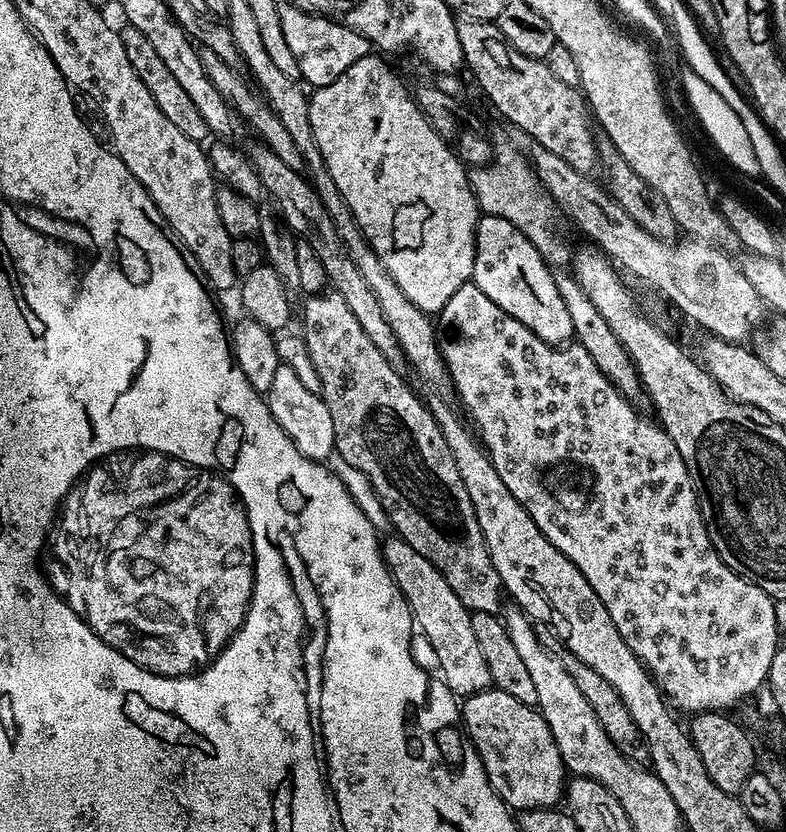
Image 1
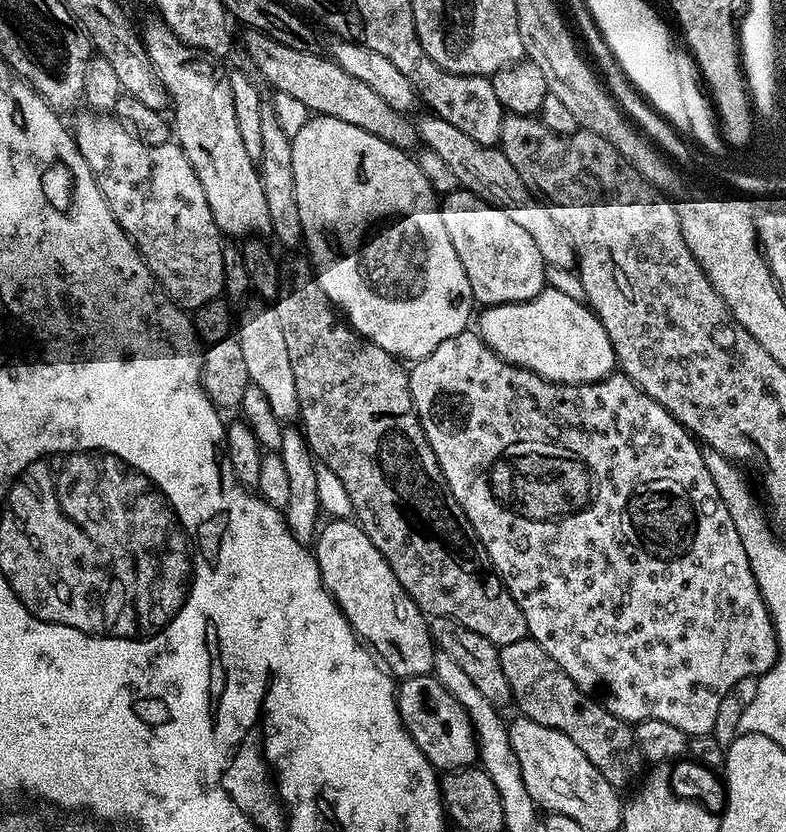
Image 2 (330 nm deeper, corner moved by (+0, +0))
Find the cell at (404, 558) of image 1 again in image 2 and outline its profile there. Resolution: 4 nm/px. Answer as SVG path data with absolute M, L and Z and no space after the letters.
M332 518L327 522L329 524L319 529L314 540L314 555L324 589L332 594L357 637L374 650L393 677L429 675L436 662L437 649L425 613L400 585L378 546L370 542L355 519Z

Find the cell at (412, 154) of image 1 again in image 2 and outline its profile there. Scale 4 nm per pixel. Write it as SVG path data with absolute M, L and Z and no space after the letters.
M313 115L312 120L308 120L301 126L297 132L291 137L293 150L293 168L294 168L294 194L298 198L298 214L302 218L302 237L303 247L308 247L306 253L307 259L310 261L310 267L314 273L314 278L318 282L318 286L326 294L326 298L337 309L344 311L343 319L347 321L352 329L359 336L364 336L370 342L374 342L378 346L382 346L382 350L386 350L392 356L399 358L404 362L415 362L426 358L426 354L430 354L434 350L434 346L442 346L442 342L446 342L446 338L454 338L454 334L465 331L469 327L468 319L472 316L472 308L474 309L474 301L472 291L470 290L470 278L466 278L466 270L462 270L462 262L458 262L458 254L454 254L454 246L450 243L450 234L446 234L446 226L442 226L442 214L440 213L440 204L438 203L438 193L430 186L430 182L426 178L426 174L422 174L419 163L415 159L412 160L407 151L403 148L395 148L390 146L390 142L382 142L382 138L374 138L374 134L370 134L366 130L362 130L358 126L350 126L350 122L342 122L338 118L330 118L329 116Z

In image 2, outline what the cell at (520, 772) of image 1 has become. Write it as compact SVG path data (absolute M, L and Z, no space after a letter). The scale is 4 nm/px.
M435 675L410 676L401 679L396 693L396 709L400 712L400 717L404 723L404 729L414 738L418 750L428 759L433 768L437 770L455 770L457 768L467 768L475 765L478 760L476 750L476 732L472 729L470 718L466 710L447 690L436 681Z

